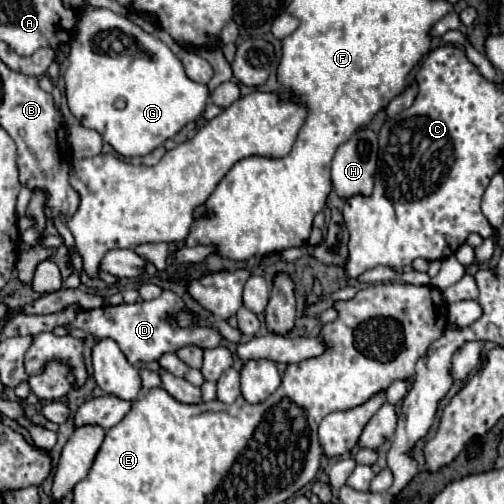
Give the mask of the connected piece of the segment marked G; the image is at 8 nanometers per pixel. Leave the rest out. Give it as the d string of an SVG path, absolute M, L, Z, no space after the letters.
M78 9L76 35L70 41L68 69L64 71L66 99L70 113L88 129L94 129L110 143L122 157L142 157L152 149L164 145L186 123L198 119L208 101L208 87L186 77L180 59L150 33L144 33L130 19L116 15L108 9Z

